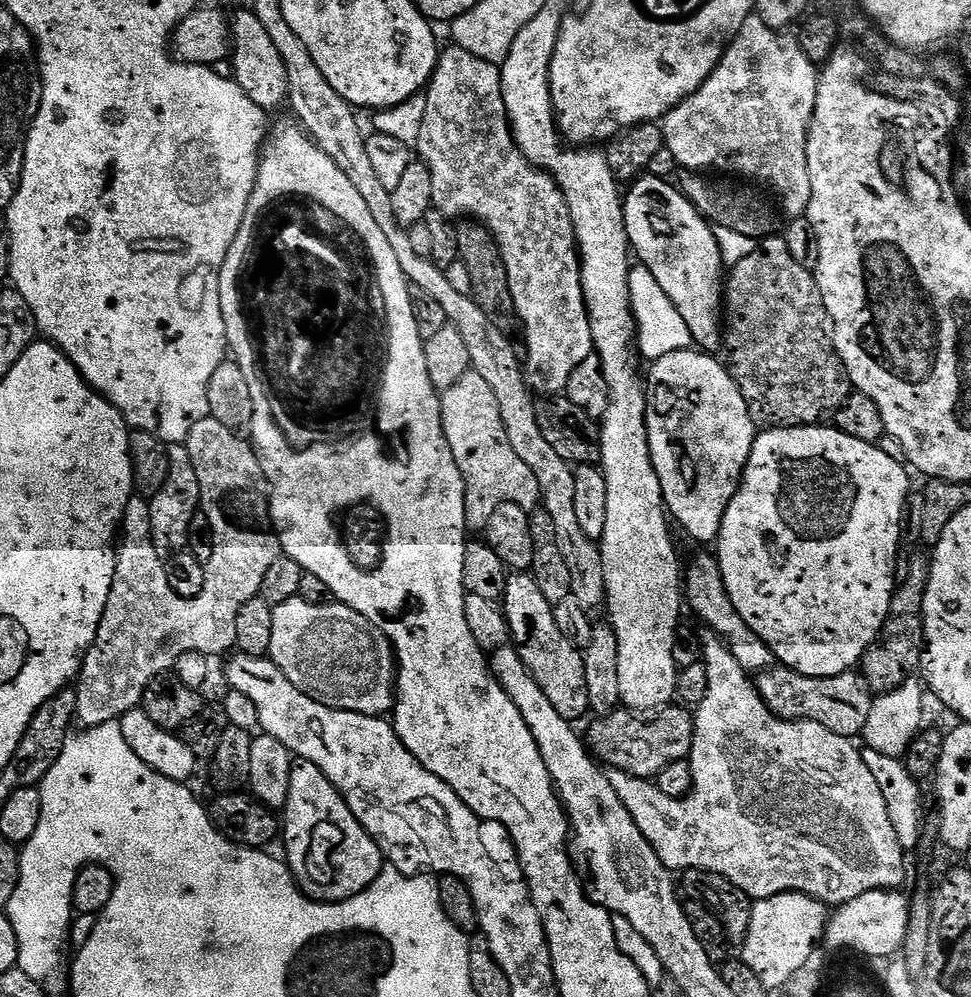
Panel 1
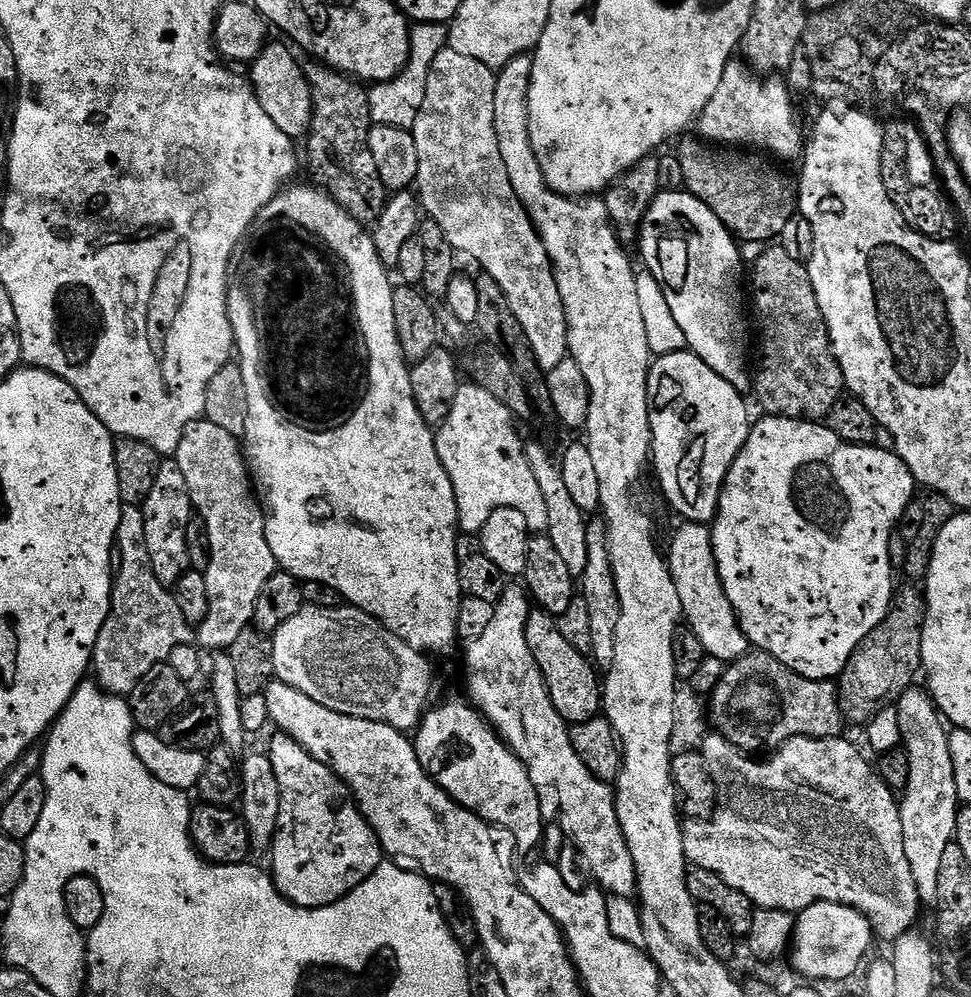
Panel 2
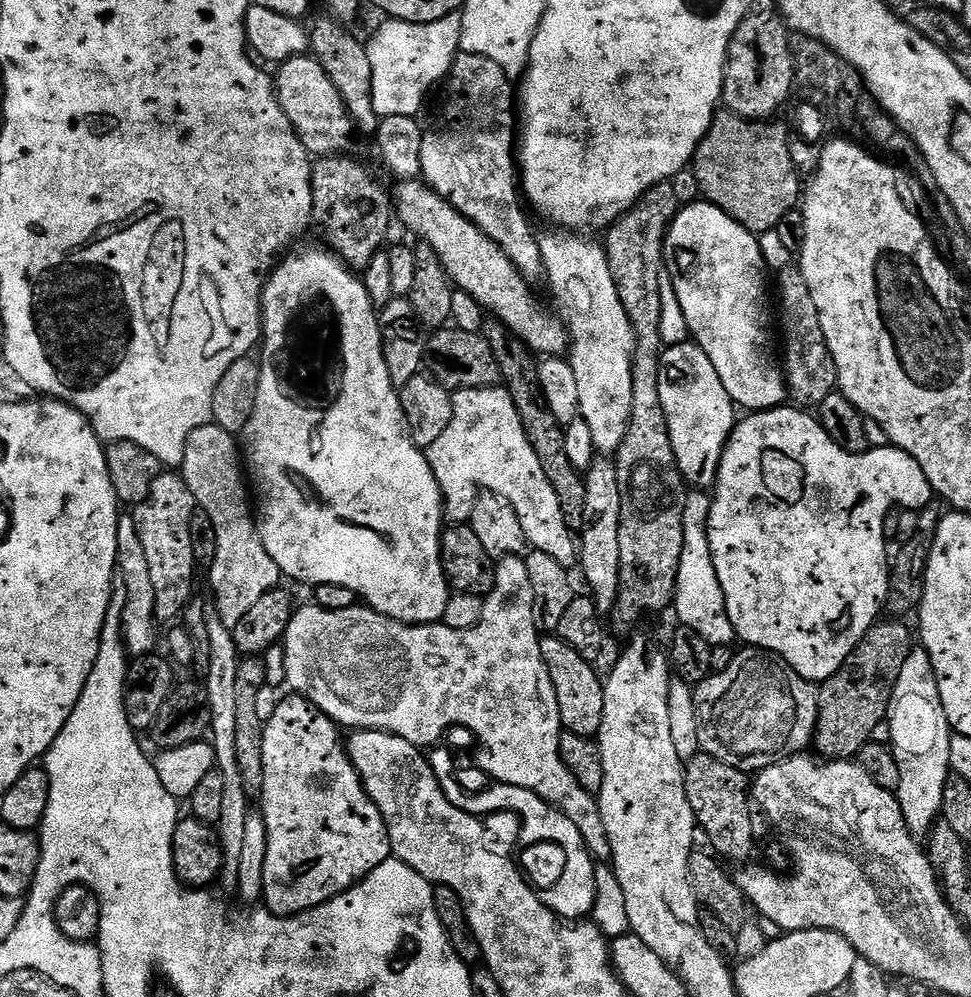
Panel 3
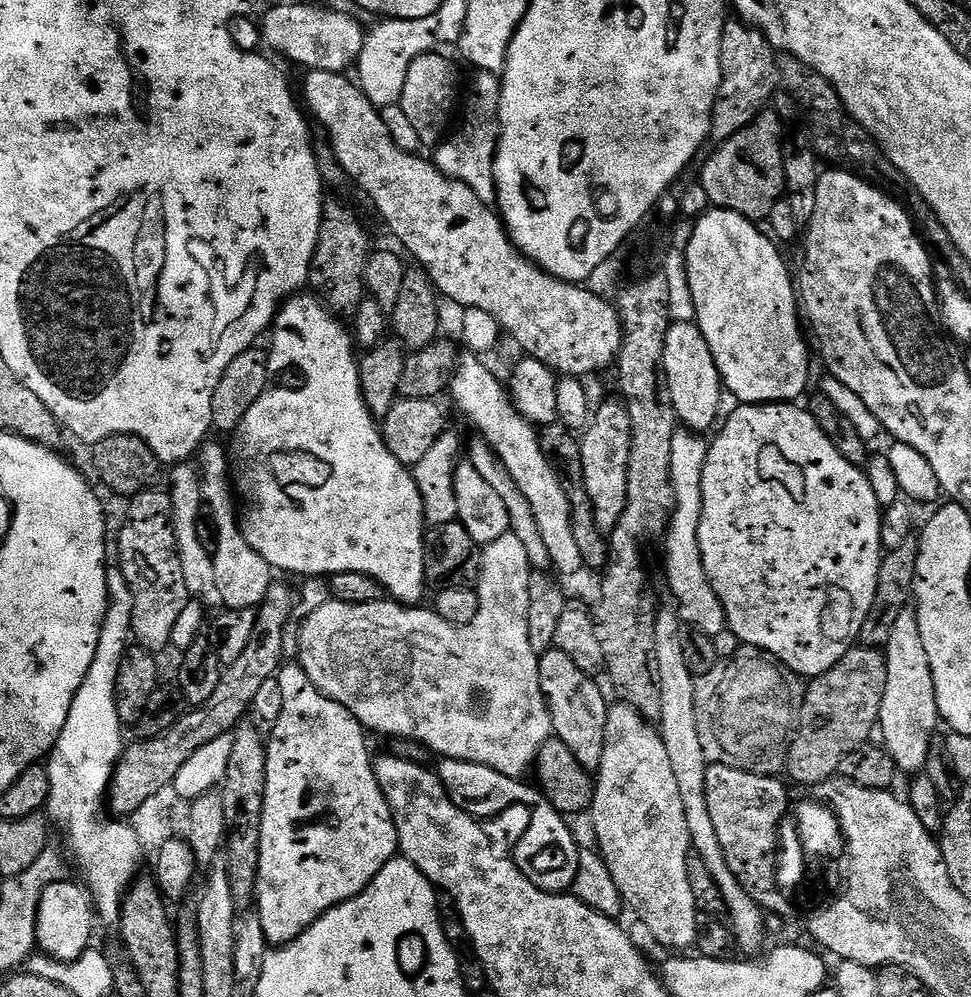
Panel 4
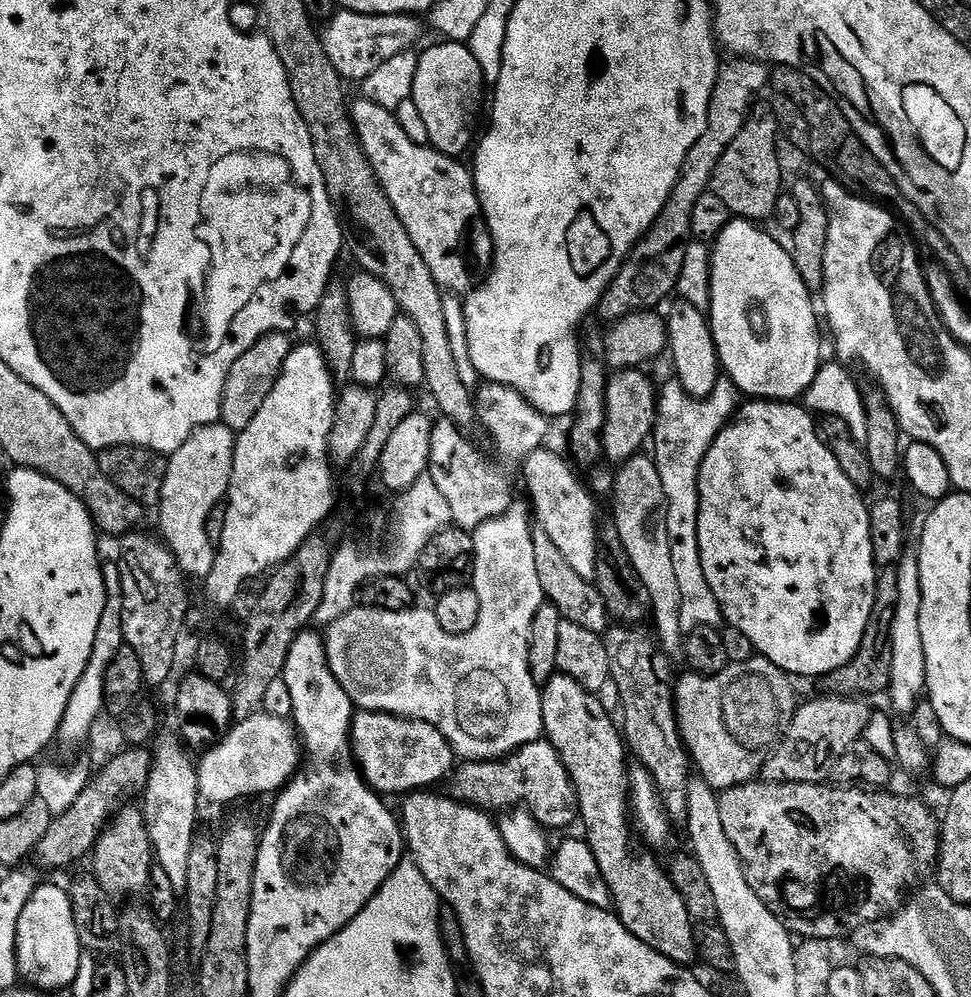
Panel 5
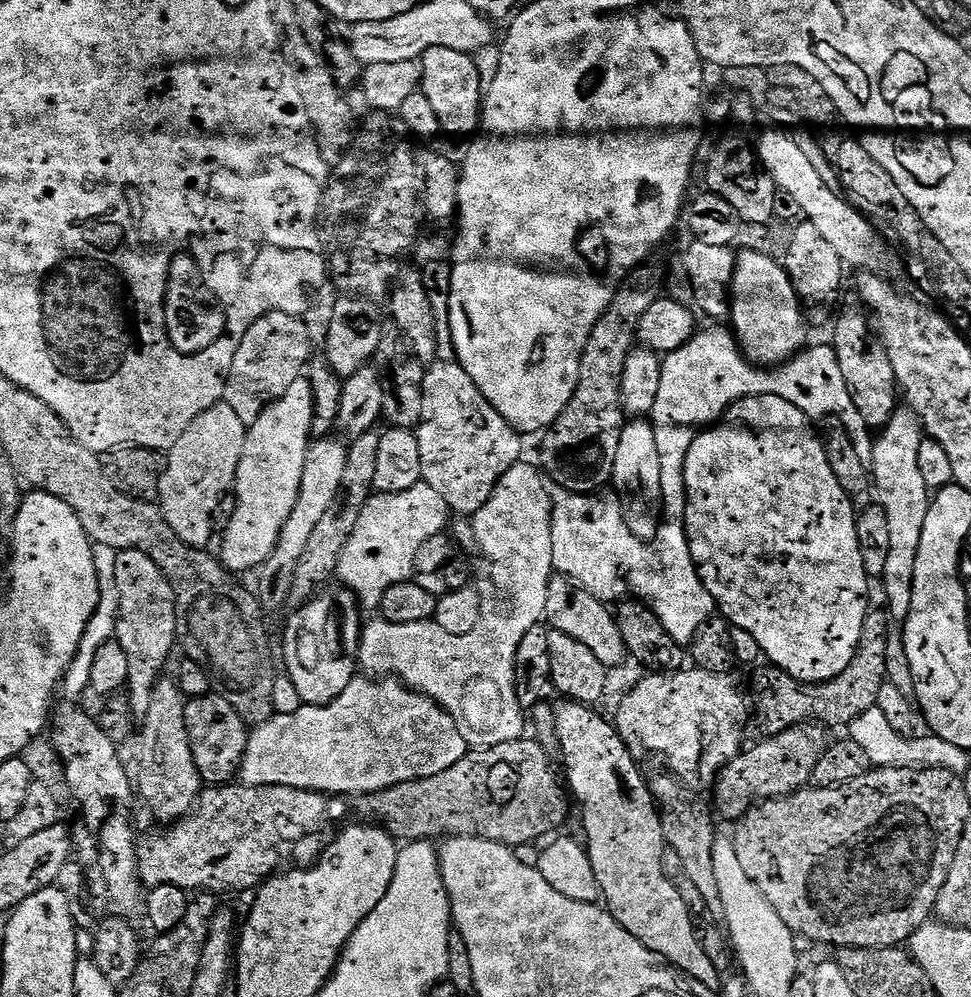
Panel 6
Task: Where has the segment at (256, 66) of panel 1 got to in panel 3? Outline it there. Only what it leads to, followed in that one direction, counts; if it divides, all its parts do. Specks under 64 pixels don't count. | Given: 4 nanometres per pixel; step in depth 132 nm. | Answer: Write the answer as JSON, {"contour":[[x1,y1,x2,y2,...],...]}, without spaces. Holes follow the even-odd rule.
{"contour":[[305,54,290,57,279,65,277,72,280,73,275,73,274,76,276,100,282,106,290,126,294,126,309,157,323,158,347,153,352,144,352,132,354,133,352,117,334,82,330,82,326,70,322,70,322,66,311,55]]}

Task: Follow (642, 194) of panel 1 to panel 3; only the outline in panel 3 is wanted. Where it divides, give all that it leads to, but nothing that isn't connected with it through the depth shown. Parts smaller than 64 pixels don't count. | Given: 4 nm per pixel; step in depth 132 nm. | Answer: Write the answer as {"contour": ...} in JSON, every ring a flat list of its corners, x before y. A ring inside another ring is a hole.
{"contour":[[707,202,683,205,664,235,666,278,674,286,691,339,714,362,714,370,718,370,718,378,722,378,732,403,748,408,744,410,779,408,788,396,784,369,777,349,772,349,774,308,768,305,768,272,764,269,764,252,756,240,757,233,746,230,721,208]]}

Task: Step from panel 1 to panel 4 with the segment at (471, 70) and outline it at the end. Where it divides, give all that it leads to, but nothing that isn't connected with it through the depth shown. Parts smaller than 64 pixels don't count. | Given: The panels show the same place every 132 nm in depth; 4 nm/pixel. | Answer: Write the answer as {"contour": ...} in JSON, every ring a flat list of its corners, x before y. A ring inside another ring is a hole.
{"contour":[[477,71,475,75,472,89,469,92,467,89,462,100,464,117,460,120,460,129,456,133,453,131,440,147,435,149,434,163,439,172,446,174,451,180,465,184,470,190,474,190,474,194,478,194,478,198,482,198,484,204,492,206,496,204,494,162,500,141,501,77,494,72,482,71]]}

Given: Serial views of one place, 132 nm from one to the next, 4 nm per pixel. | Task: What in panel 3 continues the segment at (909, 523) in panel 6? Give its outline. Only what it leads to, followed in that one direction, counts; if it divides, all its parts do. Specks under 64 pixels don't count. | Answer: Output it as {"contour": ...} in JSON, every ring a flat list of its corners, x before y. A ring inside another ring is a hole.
{"contour":[[922,646,913,647,902,665,902,674,898,674,898,682,888,703,887,728,887,739,895,751,900,771,898,790,894,794,896,801,900,803,904,821,912,835,917,838,927,837,941,815,942,790,946,790,952,766,950,742,954,733,948,727,946,710,938,694,934,666,928,651]]}

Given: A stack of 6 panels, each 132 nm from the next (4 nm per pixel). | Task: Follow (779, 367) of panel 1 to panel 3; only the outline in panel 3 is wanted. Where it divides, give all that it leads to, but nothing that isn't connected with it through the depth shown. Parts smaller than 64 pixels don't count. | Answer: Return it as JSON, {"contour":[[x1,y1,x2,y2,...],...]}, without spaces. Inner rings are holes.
{"contour":[[799,267,784,268,780,272,778,324,779,327,780,324,784,327,782,367,791,403,804,410,819,409,820,403,830,393,837,391,836,367,830,346,826,346,826,334,822,334,822,318,818,318,818,306,814,306,810,286,806,286,806,278]]}

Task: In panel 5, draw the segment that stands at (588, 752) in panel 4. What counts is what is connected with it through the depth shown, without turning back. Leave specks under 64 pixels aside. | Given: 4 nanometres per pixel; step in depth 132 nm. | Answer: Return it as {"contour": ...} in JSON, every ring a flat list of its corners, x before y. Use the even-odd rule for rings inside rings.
{"contour":[[557,674,548,679,542,688,542,718,544,719,544,736,549,744,558,750,562,762,572,779,576,791,576,800,580,803,579,819,584,820,586,839,590,850,594,850,594,858,598,858,598,870,602,870,602,878,606,878,606,886,610,886,615,915,620,921,650,950,670,958,681,966,691,965,696,955,696,928,690,914,686,910,686,902,682,902,682,894,674,886,668,876,665,865,659,864,648,852,635,852,632,848,634,824,630,819,630,760,629,753,621,729,612,721,610,713,604,709,599,695,588,692,574,678]]}

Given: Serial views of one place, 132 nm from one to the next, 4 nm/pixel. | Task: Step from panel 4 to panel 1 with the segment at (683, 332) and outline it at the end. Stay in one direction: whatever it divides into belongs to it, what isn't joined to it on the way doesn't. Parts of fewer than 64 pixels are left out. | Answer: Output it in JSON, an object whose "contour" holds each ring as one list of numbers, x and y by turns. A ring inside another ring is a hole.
{"contour":[[689,350,687,352,675,352,666,354,658,358,651,365,652,373,646,376,647,391,647,434,648,445,650,446,651,462,658,474,659,484,662,486,665,507,673,521,676,520,693,536,696,540,715,541,716,536,720,533,724,511,730,506,734,494,740,488,740,477,744,474,744,468,750,458,752,444,758,435,758,425,750,418,750,410,746,406,746,398,742,398,742,390,734,382,734,378,728,373,727,367,723,363,716,361,715,355,709,354,703,350]]}

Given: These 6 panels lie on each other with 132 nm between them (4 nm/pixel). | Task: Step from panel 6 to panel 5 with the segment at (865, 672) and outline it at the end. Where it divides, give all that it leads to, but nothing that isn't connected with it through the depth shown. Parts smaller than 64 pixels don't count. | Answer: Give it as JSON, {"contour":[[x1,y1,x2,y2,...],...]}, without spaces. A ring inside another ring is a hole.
{"contour":[[895,567,880,568,876,577,876,597,874,610,870,614,870,622,866,622,866,634,862,634,860,649,845,668,839,668,826,677,827,691,841,696,855,696,857,698,873,698,887,693,890,682,890,670,894,662,892,653,892,623,894,610,898,606,898,574]]}

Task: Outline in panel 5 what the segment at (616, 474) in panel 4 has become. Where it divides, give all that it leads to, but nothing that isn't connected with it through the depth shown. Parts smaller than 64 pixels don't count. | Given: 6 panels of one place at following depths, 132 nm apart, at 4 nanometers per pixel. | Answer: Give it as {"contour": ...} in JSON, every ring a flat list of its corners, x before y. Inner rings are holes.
{"contour":[[616,370,609,375,608,389,606,390,606,422,604,423,604,456,607,459,616,460,615,462,623,462,637,455,641,451,640,448,648,439,653,439,654,429,656,427,656,405,658,403,658,388,657,385,652,385,652,380,647,376,647,371,644,370]]}

